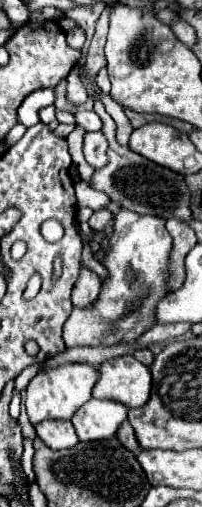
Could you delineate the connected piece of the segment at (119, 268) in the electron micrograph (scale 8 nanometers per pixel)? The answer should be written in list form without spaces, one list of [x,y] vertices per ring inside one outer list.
[[[120,210],[114,222],[110,250],[104,254],[104,266],[110,278],[104,282],[102,292],[94,306],[80,310],[74,308],[64,324],[66,348],[72,346],[112,346],[134,342],[154,326],[154,306],[166,296],[166,264],[170,254],[170,234],[164,228],[166,218],[154,218]]]

